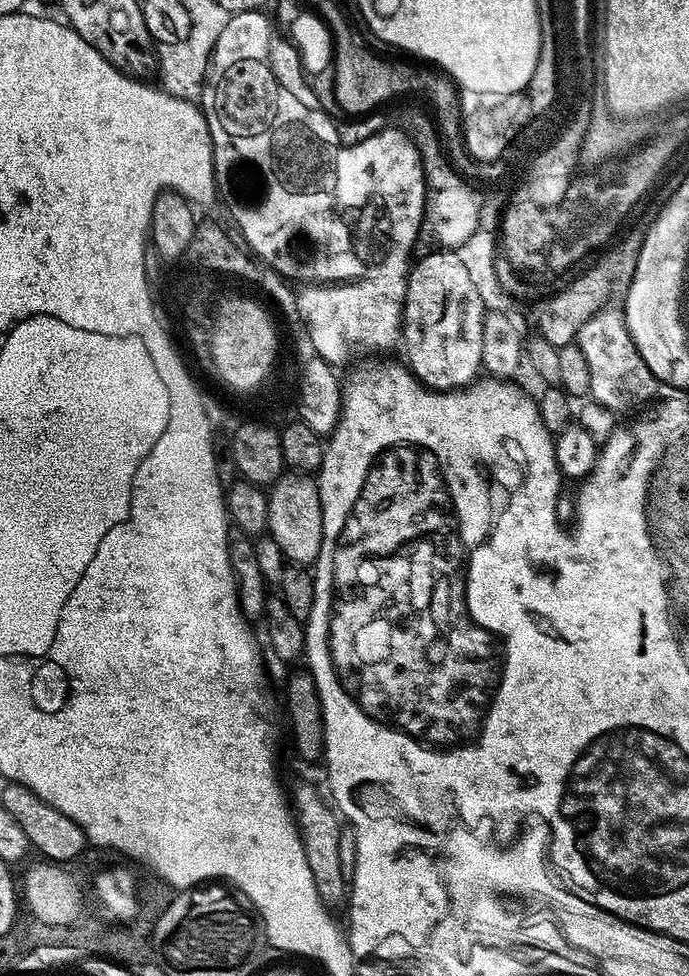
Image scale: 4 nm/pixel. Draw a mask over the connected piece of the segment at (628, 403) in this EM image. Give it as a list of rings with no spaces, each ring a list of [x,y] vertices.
[[[606,306],[596,310],[591,318],[581,326],[576,337],[576,345],[585,356],[590,370],[591,399],[615,412],[622,412],[634,406],[647,405],[655,401],[662,383],[657,379],[645,360],[637,352],[629,336],[623,313],[616,307]]]

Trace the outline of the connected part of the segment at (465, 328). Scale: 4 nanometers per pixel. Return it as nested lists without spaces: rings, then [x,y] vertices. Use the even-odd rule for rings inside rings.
[[[435,250],[421,256],[411,265],[408,285],[404,295],[404,319],[402,321],[402,348],[408,355],[407,367],[413,376],[429,390],[459,390],[481,375],[482,334],[486,317],[484,300],[480,297],[481,285],[452,250]]]

